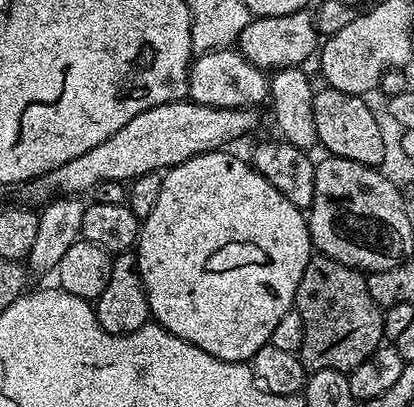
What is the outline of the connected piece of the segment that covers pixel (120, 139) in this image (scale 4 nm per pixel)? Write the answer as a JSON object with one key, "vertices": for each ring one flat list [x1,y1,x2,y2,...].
{"vertices":[[191,101,151,107,126,121,126,125,102,141,102,145,94,145,90,153,82,153,82,157,74,157,74,161,58,165,58,169,19,184,19,202,24,205,44,205,57,196,76,197,81,194,79,191,91,192,101,179,131,181,151,171,163,172,169,167,177,167,195,155,227,148,232,145,228,143,250,134,260,123,258,112,256,107,207,107]]}

